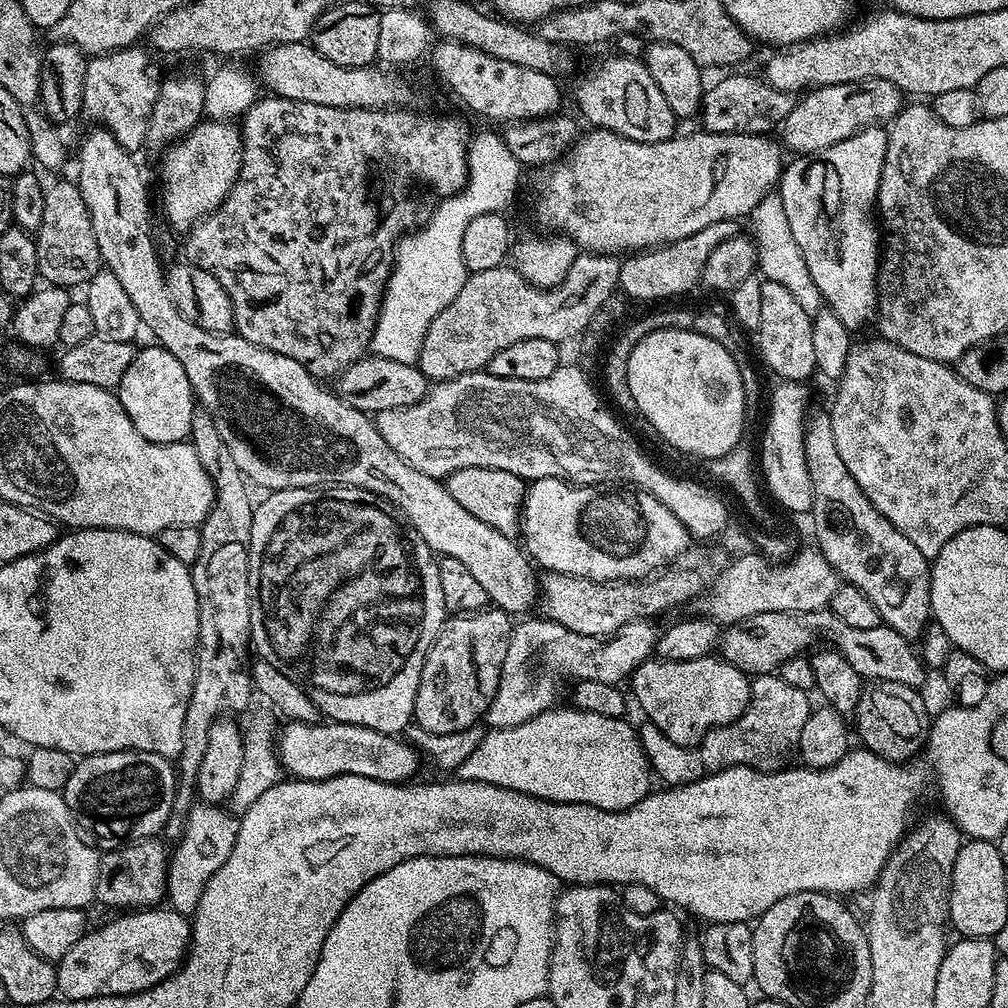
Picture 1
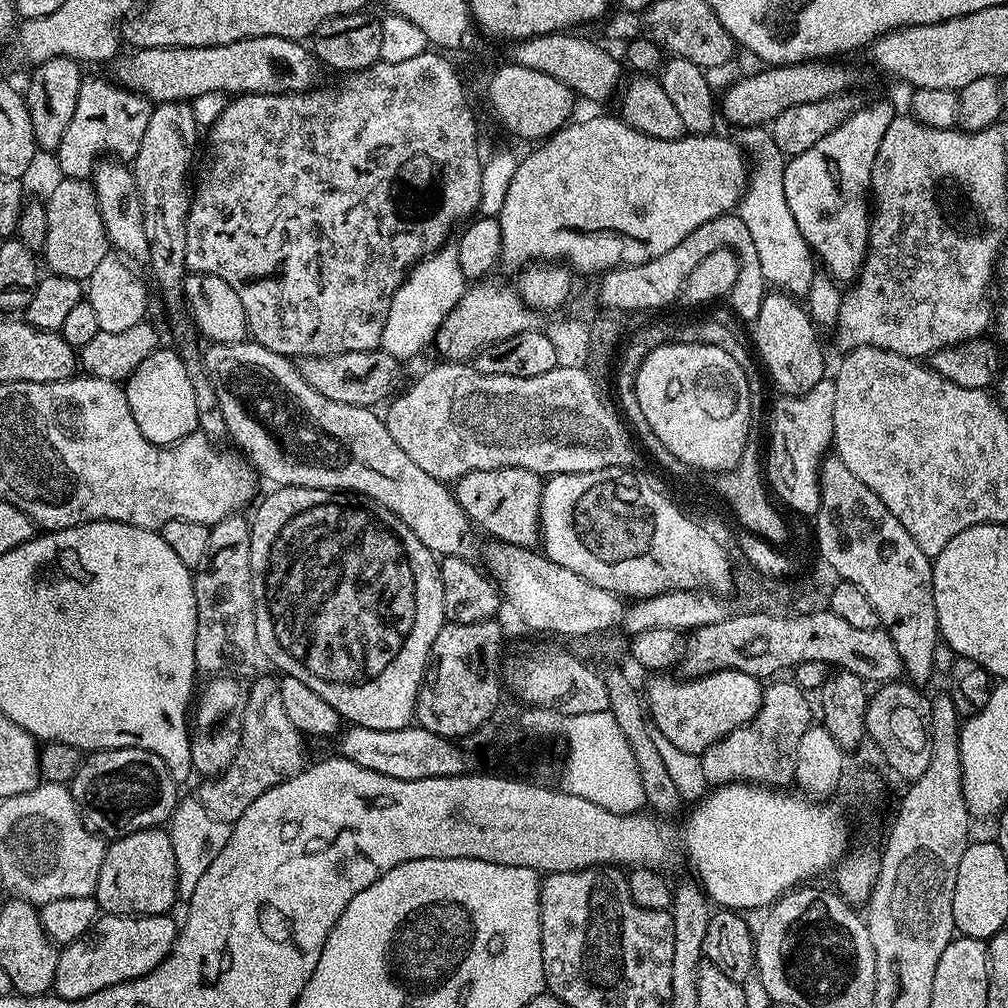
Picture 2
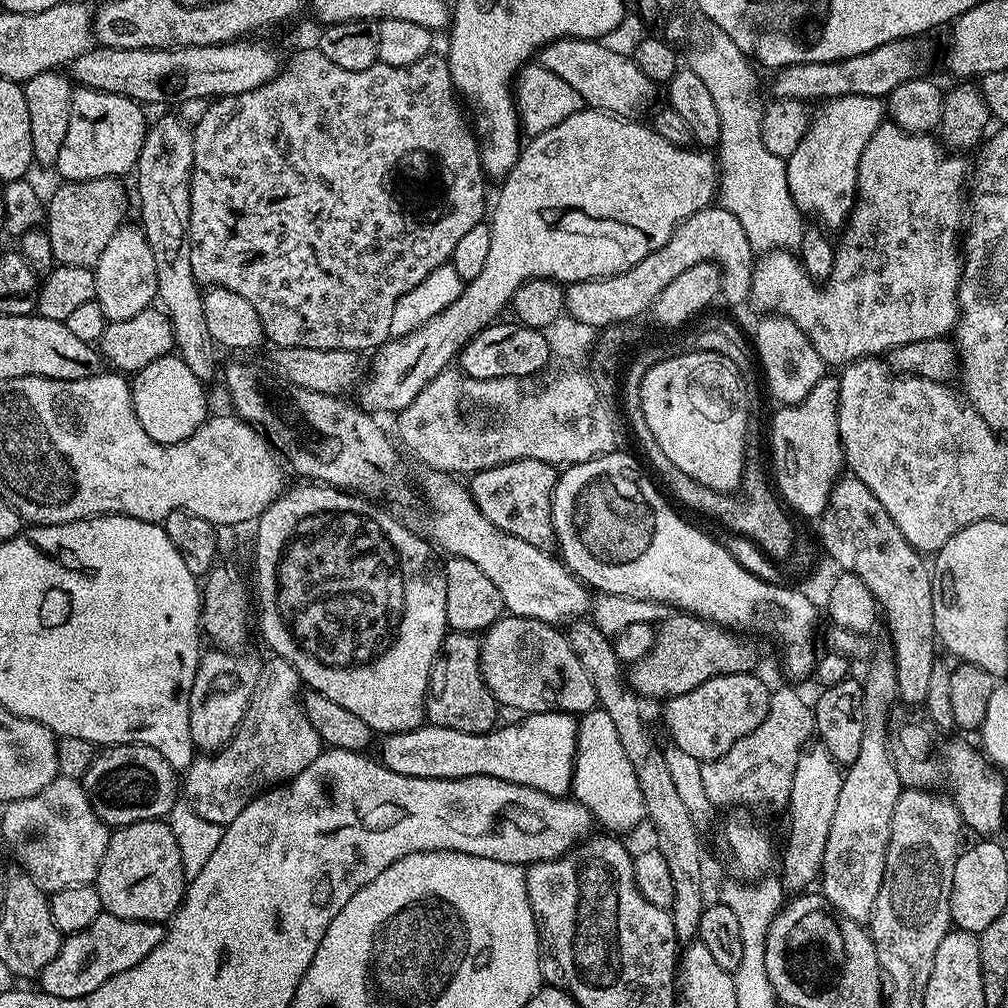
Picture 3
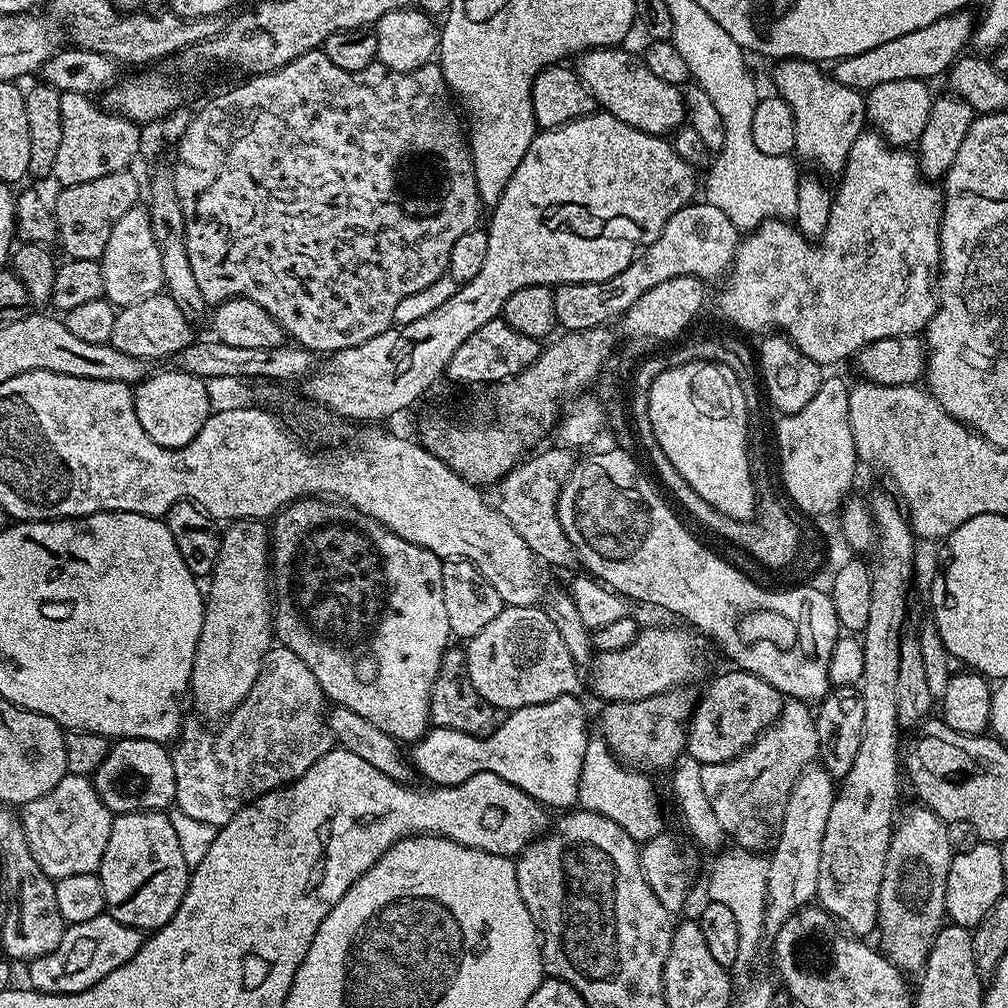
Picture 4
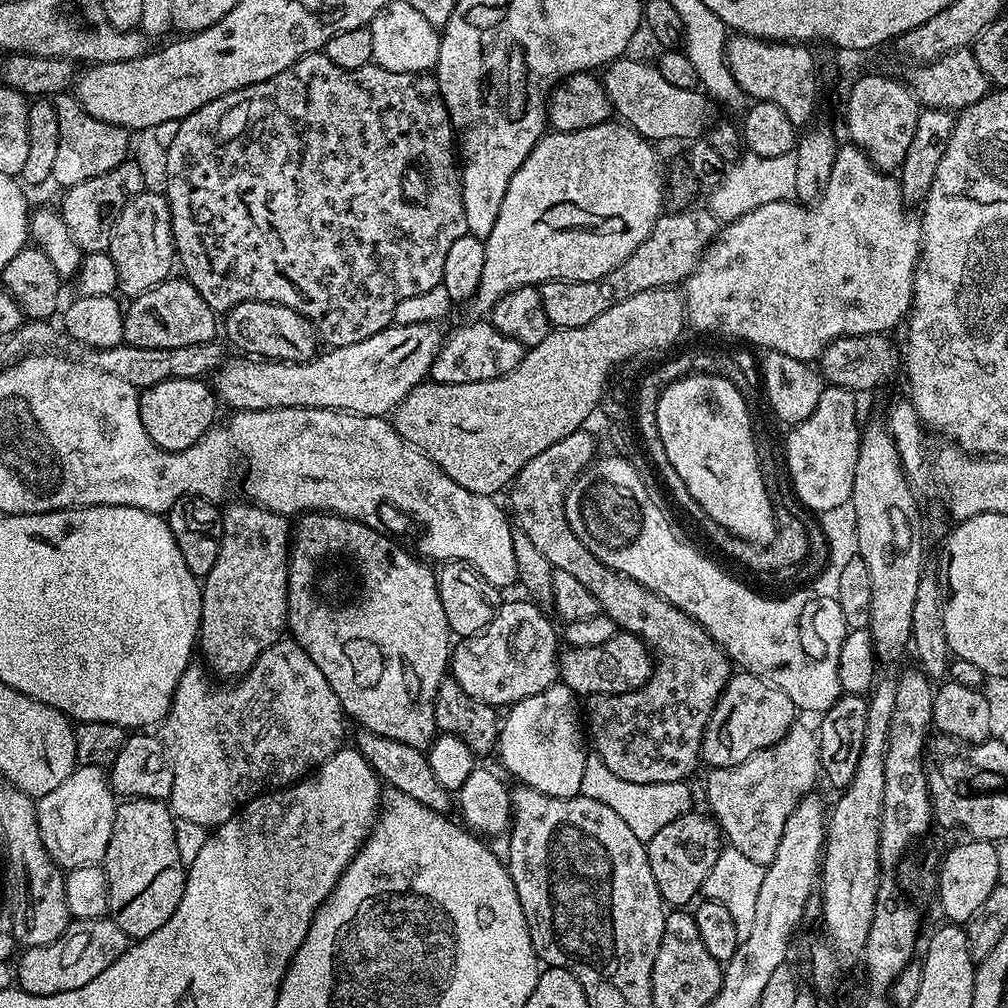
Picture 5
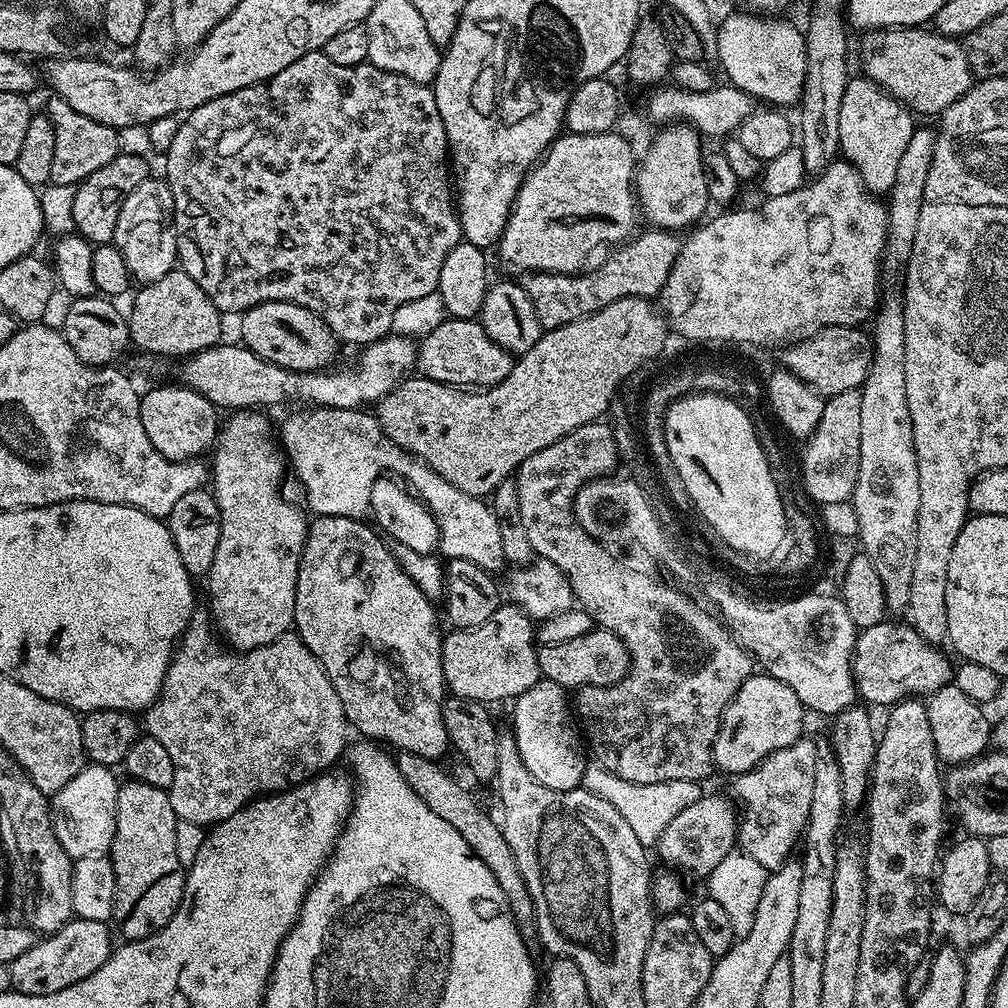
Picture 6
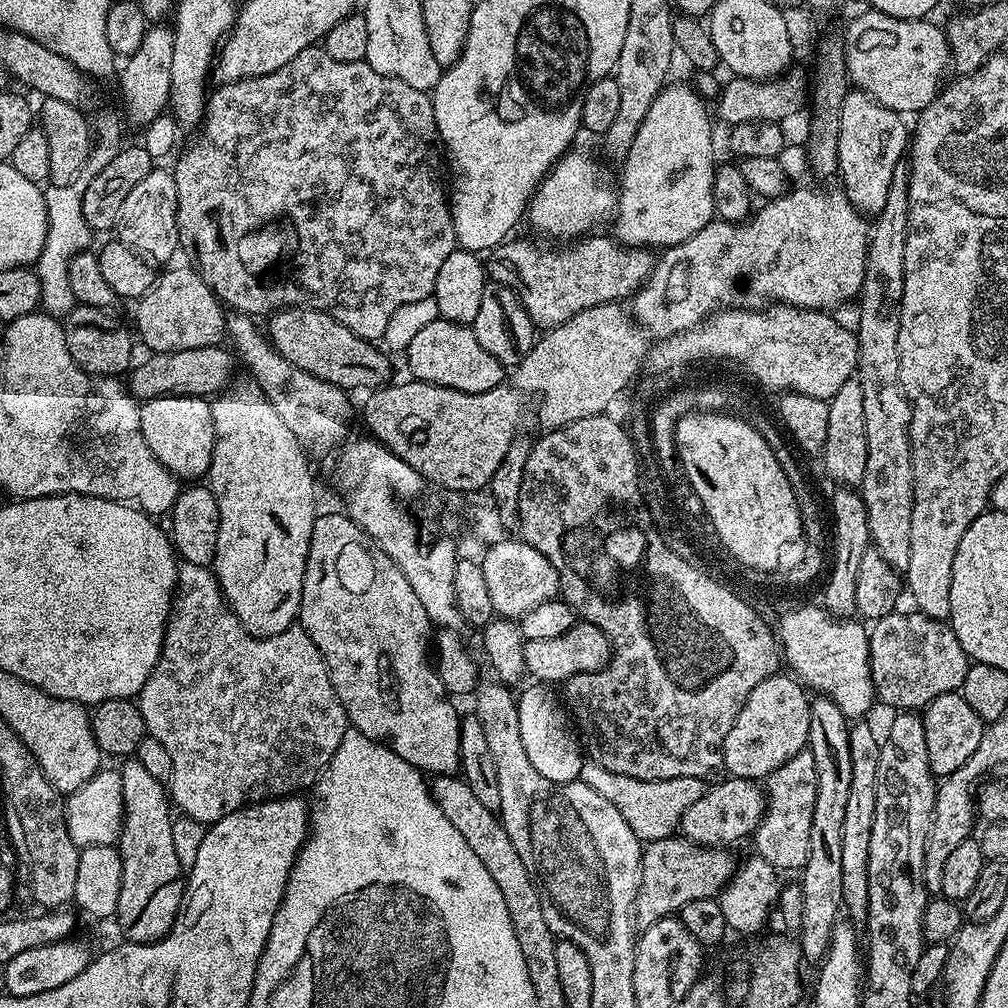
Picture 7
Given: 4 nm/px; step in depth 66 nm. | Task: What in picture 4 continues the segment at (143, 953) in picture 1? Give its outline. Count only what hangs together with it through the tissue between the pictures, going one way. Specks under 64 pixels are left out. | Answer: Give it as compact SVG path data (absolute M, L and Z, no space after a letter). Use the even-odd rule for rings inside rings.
M107 914L98 918L90 918L90 922L69 924L62 934L62 942L50 950L50 954L42 954L42 958L31 961L27 965L28 980L35 991L49 992L52 996L62 994L78 994L82 990L90 990L110 970L118 970L144 945L145 933L139 928L127 928Z

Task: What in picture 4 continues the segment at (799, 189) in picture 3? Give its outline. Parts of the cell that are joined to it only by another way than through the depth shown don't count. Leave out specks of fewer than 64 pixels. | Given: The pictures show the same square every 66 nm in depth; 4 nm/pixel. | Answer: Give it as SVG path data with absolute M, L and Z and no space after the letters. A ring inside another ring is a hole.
M781 60L775 67L775 95L785 100L794 114L795 155L817 164L821 173L843 172L850 148L866 128L865 97L855 88L842 86L829 73L820 72L821 65L811 60Z

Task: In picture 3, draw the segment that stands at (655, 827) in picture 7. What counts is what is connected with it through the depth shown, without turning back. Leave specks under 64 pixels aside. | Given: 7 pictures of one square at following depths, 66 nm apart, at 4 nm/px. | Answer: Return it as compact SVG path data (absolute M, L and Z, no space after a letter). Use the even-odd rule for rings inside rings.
M602 710L585 712L579 717L576 730L576 768L572 772L572 792L584 792L582 803L589 808L593 817L600 820L620 820L624 828L636 828L646 820L642 790L638 790L638 778L634 774L634 766L630 766L630 758L626 758L626 750L622 746L622 738L618 738L618 730L614 730L614 721L610 714Z

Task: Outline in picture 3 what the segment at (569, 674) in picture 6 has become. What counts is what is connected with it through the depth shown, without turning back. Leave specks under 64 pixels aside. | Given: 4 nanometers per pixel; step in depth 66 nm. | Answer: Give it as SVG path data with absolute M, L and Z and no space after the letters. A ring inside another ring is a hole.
M672 614L659 625L656 644L650 652L644 655L636 664L627 669L626 679L632 685L633 691L641 698L649 696L657 702L673 696L681 696L698 686L702 682L710 682L715 676L752 672L755 664L760 660L760 648L752 640L743 640L740 634L727 627L714 624L710 620L702 620L691 614Z

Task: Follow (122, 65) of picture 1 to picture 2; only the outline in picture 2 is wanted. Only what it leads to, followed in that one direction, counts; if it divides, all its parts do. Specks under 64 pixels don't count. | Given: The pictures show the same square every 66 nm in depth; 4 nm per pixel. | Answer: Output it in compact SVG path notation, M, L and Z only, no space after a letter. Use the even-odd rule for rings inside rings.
M85 75L78 86L74 118L70 118L70 126L66 126L66 134L62 134L62 142L54 153L54 159L60 163L64 171L61 173L67 179L88 180L98 161L104 157L131 162L138 154L138 146L142 146L153 105L140 93L108 80Z

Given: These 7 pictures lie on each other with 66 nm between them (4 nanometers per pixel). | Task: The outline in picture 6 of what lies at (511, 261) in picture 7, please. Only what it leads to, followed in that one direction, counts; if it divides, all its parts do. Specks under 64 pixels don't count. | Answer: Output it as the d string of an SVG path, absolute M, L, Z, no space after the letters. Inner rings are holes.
M652 228L647 231L633 235L627 242L609 251L612 253L593 272L585 271L583 274L533 272L525 275L522 283L534 302L534 310L540 319L541 329L557 328L580 316L589 316L592 312L602 310L602 306L610 306L610 302L618 298L659 297L668 271L674 266L676 256L680 252L682 240L681 237L676 237L679 235L672 230Z

